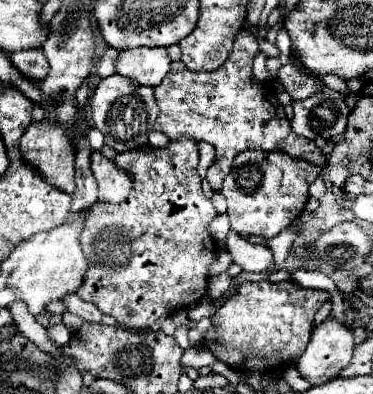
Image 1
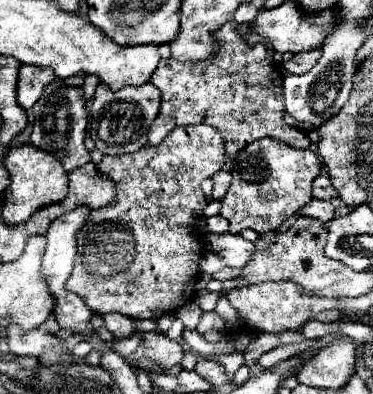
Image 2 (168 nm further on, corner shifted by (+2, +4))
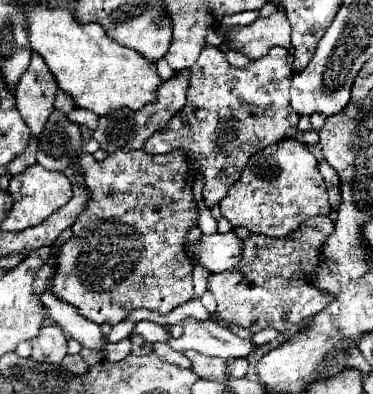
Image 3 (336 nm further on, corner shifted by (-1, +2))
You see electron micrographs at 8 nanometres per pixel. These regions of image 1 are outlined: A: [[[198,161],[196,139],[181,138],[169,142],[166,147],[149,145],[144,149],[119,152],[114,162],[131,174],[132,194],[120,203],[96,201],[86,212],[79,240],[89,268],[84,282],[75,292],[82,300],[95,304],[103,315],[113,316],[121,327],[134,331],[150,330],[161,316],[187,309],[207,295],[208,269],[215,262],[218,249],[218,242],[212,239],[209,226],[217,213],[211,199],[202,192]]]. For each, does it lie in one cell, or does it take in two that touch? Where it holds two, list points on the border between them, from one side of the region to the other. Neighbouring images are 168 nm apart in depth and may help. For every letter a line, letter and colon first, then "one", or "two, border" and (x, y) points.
A: one

